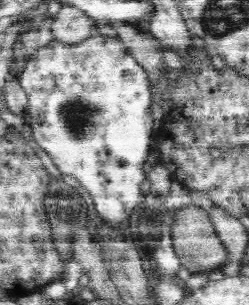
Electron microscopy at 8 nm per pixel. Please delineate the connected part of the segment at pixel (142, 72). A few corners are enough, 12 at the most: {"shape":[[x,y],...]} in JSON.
{"shape":[[120,39],[54,40],[18,79],[54,165],[127,230],[151,81]]}

